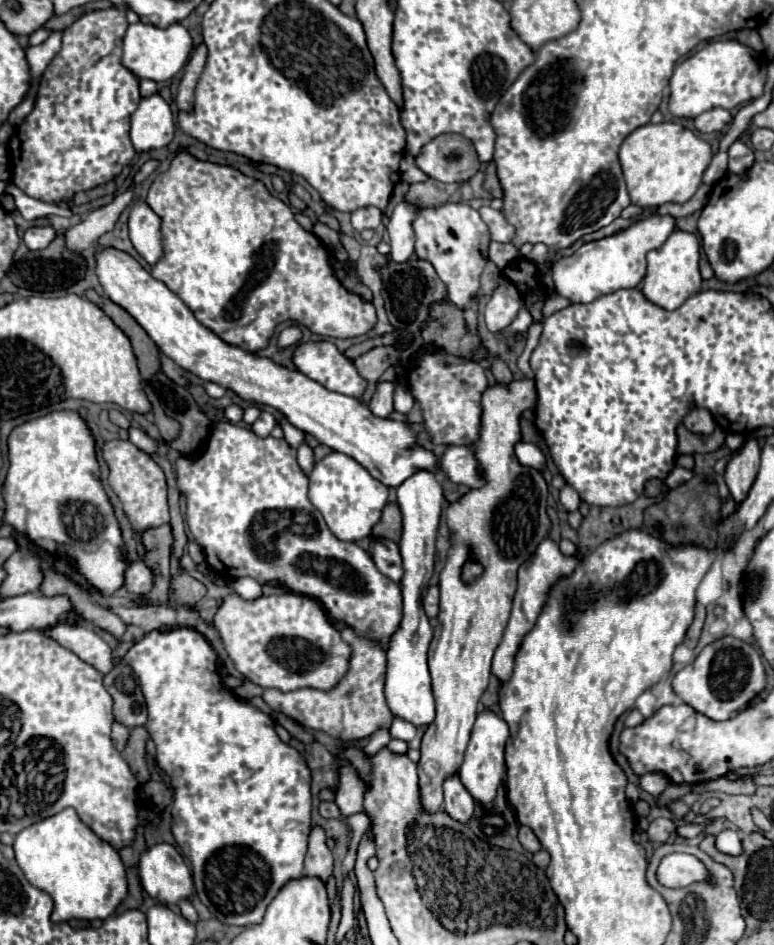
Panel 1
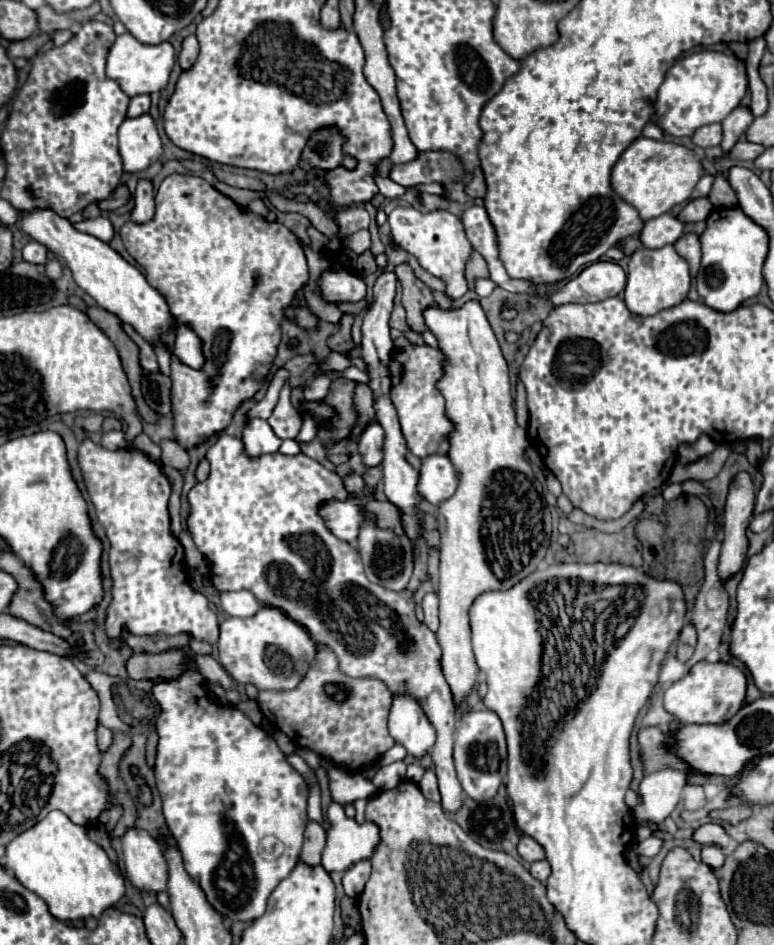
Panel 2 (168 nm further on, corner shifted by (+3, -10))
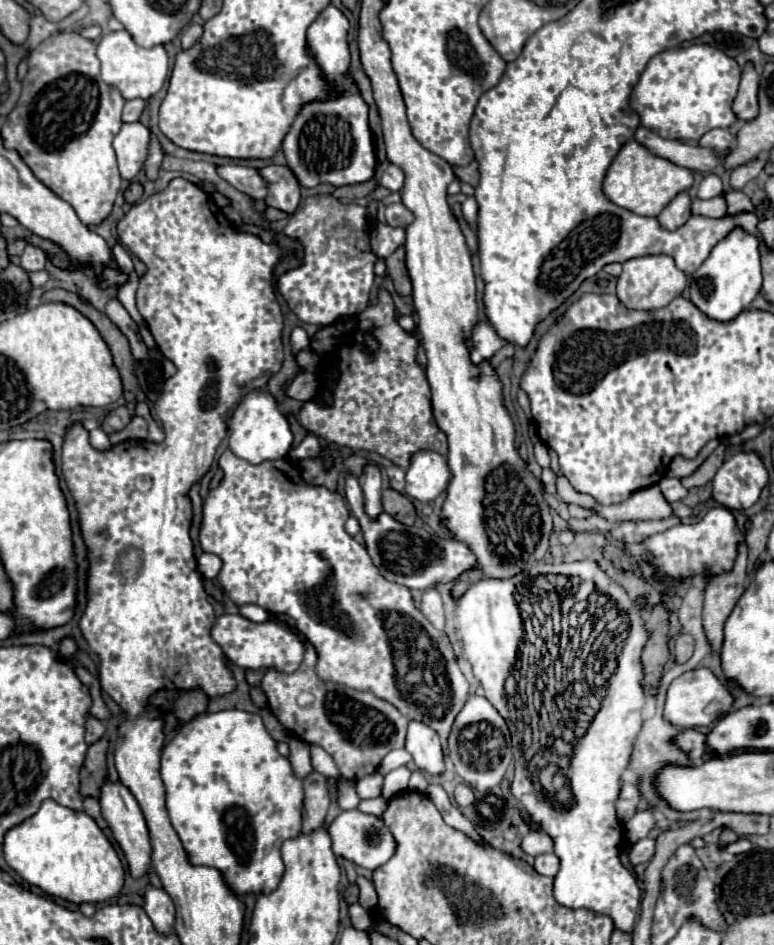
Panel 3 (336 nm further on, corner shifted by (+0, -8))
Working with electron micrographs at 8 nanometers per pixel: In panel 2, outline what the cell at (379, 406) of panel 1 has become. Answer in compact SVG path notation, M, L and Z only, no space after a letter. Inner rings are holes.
M371 422L359 438L359 452L367 466L375 466L383 458L383 440L385 430L381 430L379 422Z

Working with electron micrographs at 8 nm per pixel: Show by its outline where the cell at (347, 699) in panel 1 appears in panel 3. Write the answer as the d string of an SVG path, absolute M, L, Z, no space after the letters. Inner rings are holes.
M304 642L304 660L292 674L270 668L262 678L262 690L268 696L268 706L286 730L304 740L322 746L336 762L340 778L358 782L378 770L382 758L396 748L404 748L408 720L400 710L370 692L358 692L334 682L322 682L316 672L316 652L310 642Z

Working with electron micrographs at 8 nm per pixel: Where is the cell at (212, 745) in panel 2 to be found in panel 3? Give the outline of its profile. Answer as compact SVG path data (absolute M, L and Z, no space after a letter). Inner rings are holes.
M242 710L196 716L164 748L160 774L166 788L168 816L188 850L190 862L218 868L230 888L240 896L248 892L272 892L284 874L280 844L298 836L302 828L304 790L302 780L292 774L290 762L278 754L276 742L264 728L262 718Z

